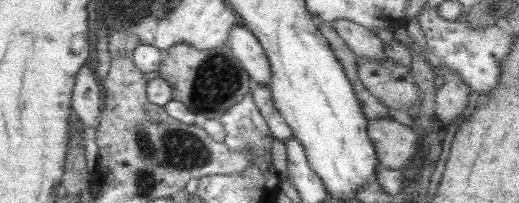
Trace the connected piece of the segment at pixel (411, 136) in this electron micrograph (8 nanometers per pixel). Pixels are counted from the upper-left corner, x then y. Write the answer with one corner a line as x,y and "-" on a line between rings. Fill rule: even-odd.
393,118
368,121
367,134
373,141
377,160
387,170
405,168
419,152
419,135

